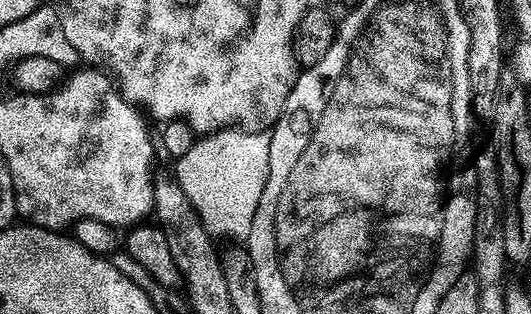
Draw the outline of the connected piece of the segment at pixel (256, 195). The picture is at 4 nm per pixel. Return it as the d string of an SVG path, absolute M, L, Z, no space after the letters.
M226 128L220 132L211 132L197 138L187 154L176 161L177 185L187 196L205 231L214 238L220 236L248 237L259 198L263 198L263 186L267 186L269 173L269 132L265 130L238 130Z

